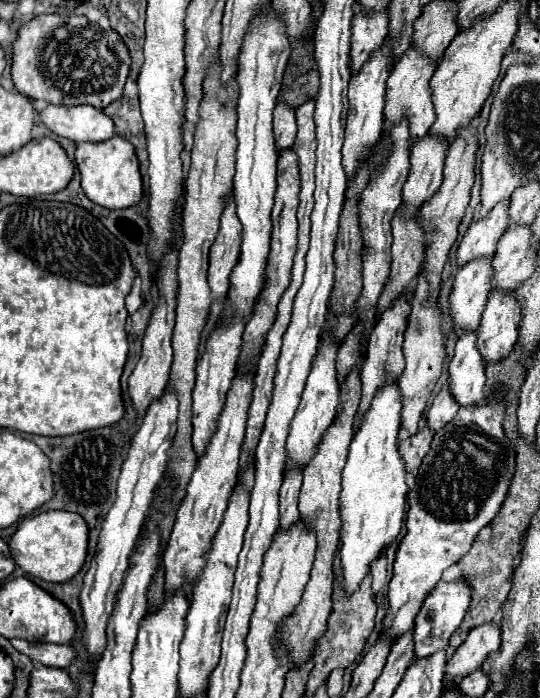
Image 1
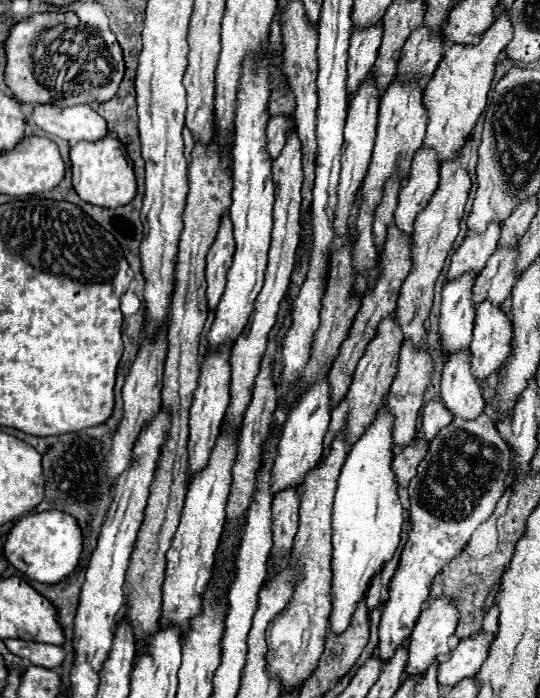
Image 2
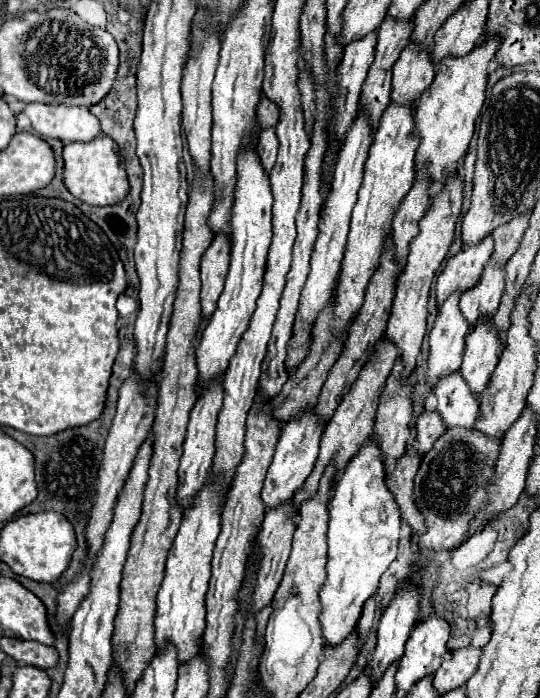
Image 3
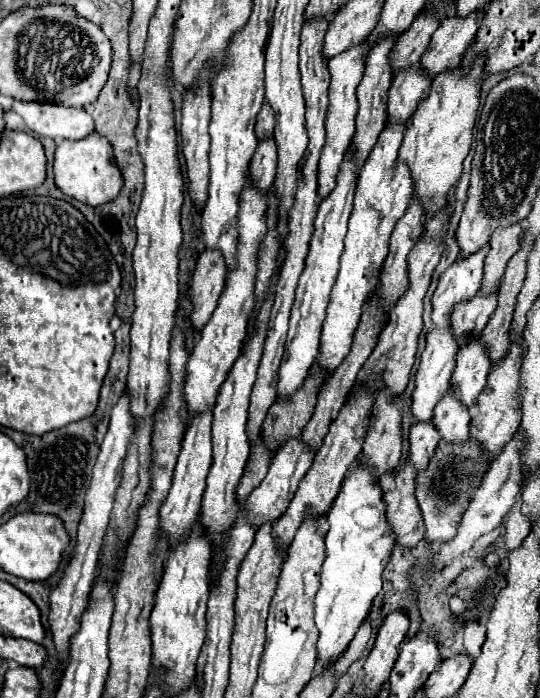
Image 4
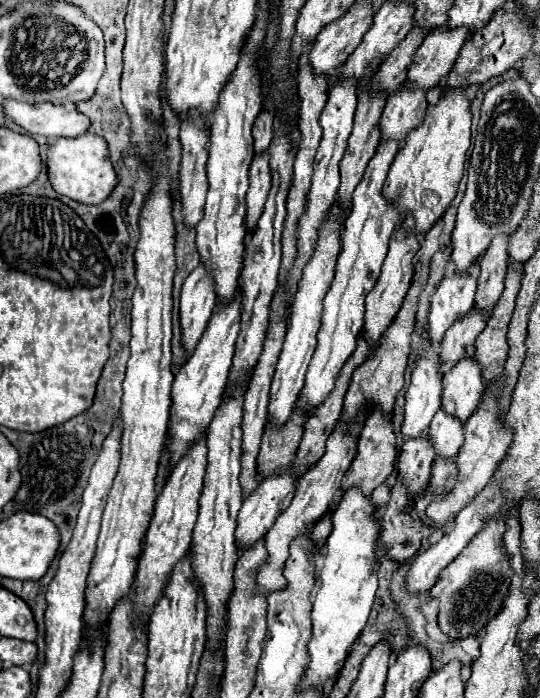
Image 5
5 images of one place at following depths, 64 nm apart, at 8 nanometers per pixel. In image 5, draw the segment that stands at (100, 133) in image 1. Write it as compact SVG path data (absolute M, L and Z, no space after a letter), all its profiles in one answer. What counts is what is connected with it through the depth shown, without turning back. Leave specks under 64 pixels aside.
M6 100L4 110L26 132L46 138L78 138L90 128L90 118L76 108L68 110L58 104L26 104L18 100Z

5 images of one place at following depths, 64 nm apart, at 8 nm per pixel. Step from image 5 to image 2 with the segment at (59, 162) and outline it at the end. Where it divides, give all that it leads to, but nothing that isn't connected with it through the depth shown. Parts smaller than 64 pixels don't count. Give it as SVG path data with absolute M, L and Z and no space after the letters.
M108 134L104 140L98 142L78 142L70 148L70 160L72 160L72 184L74 190L82 200L94 206L104 208L120 208L138 192L136 186L136 174L134 164L128 158L126 146L112 134Z

